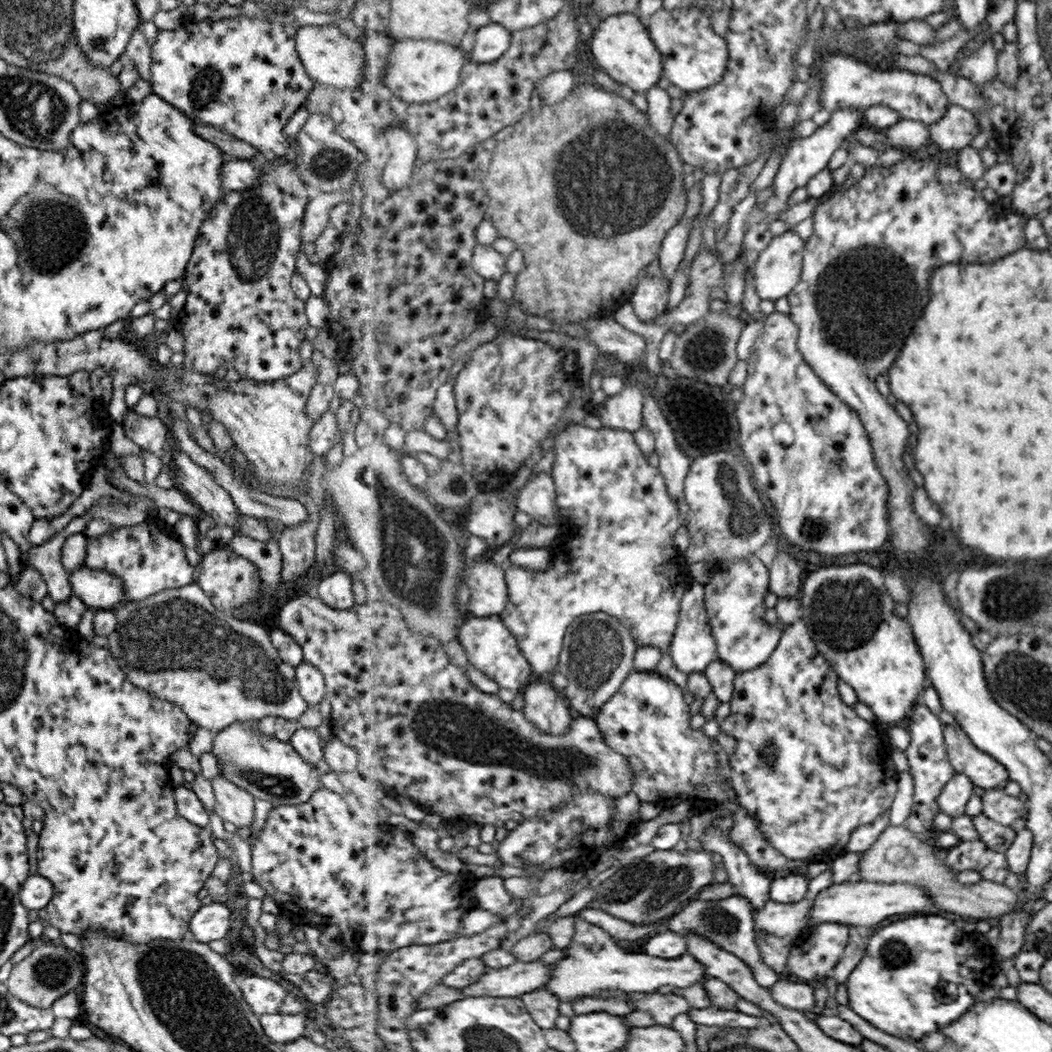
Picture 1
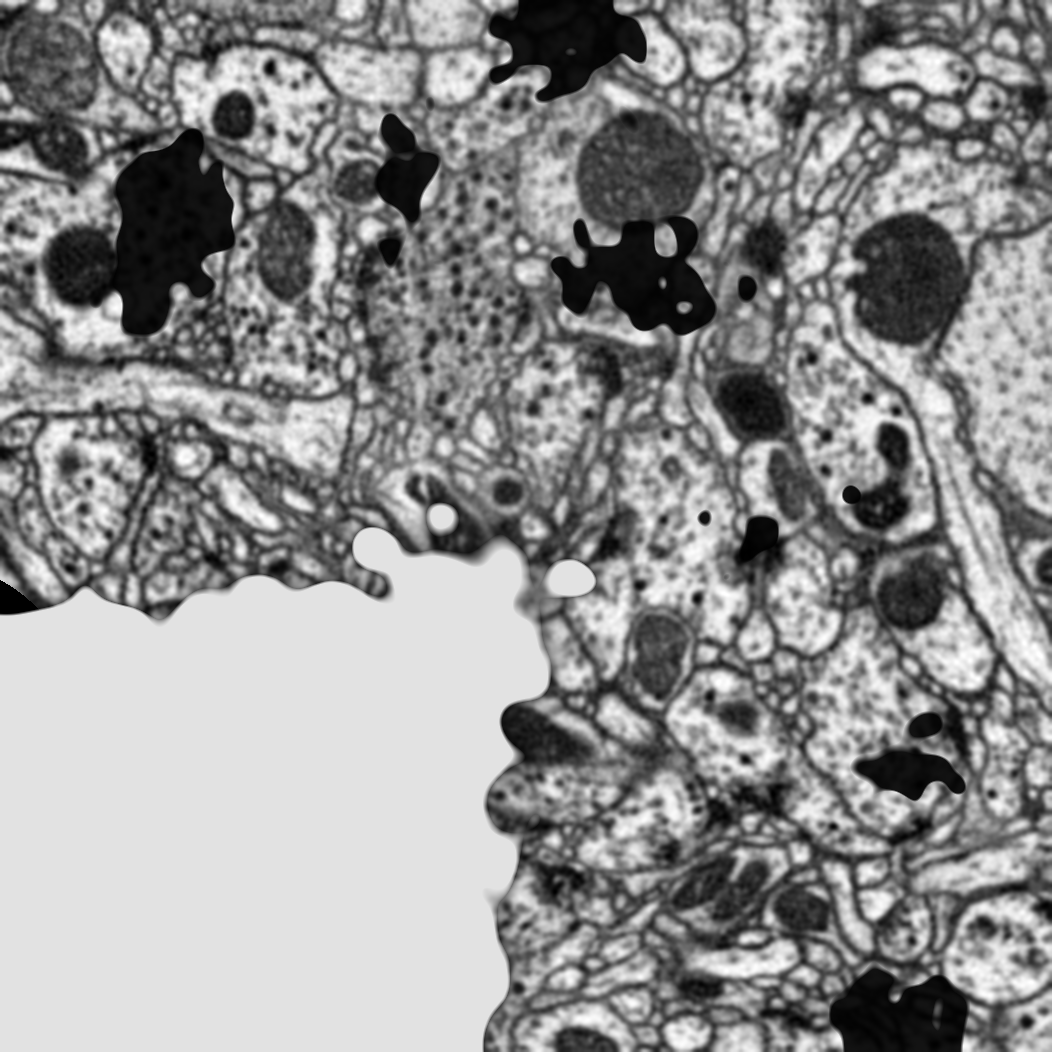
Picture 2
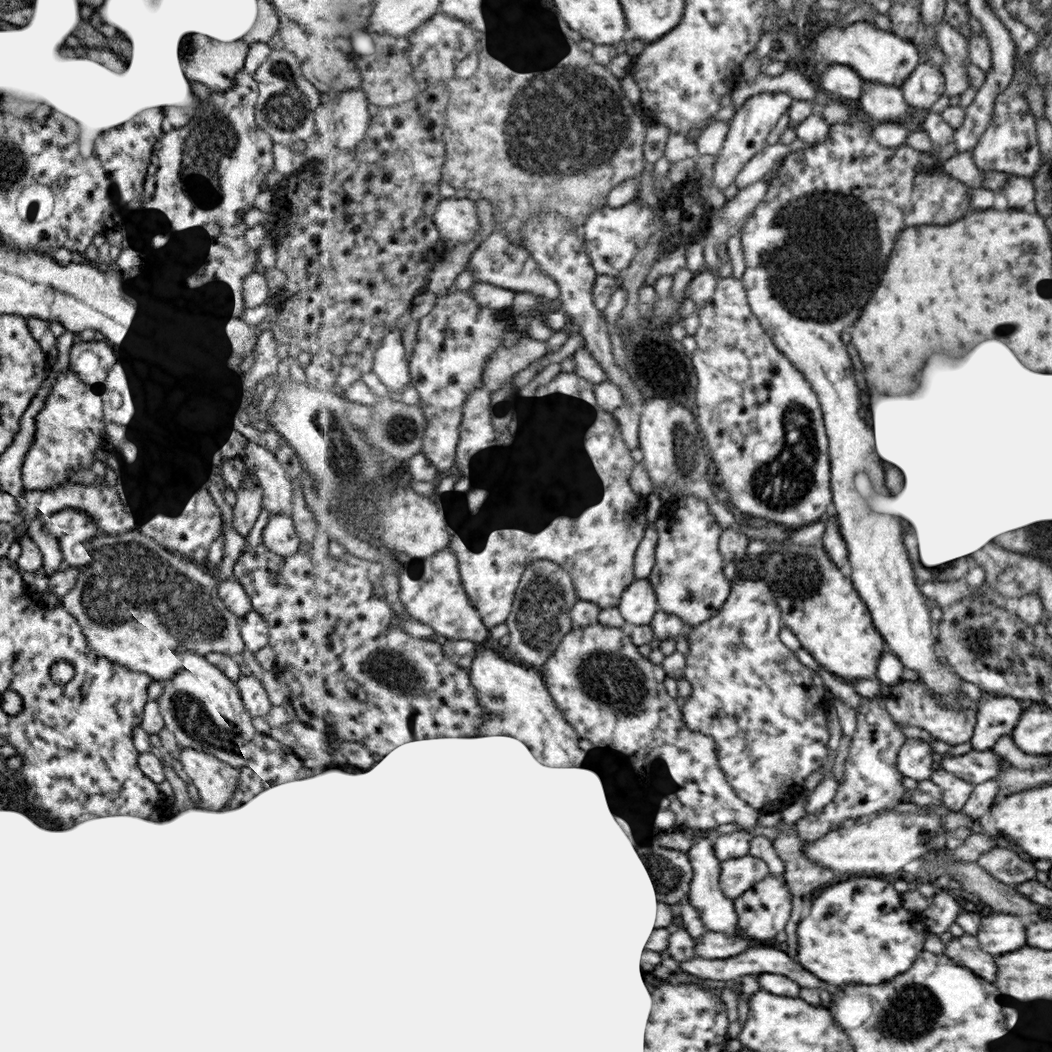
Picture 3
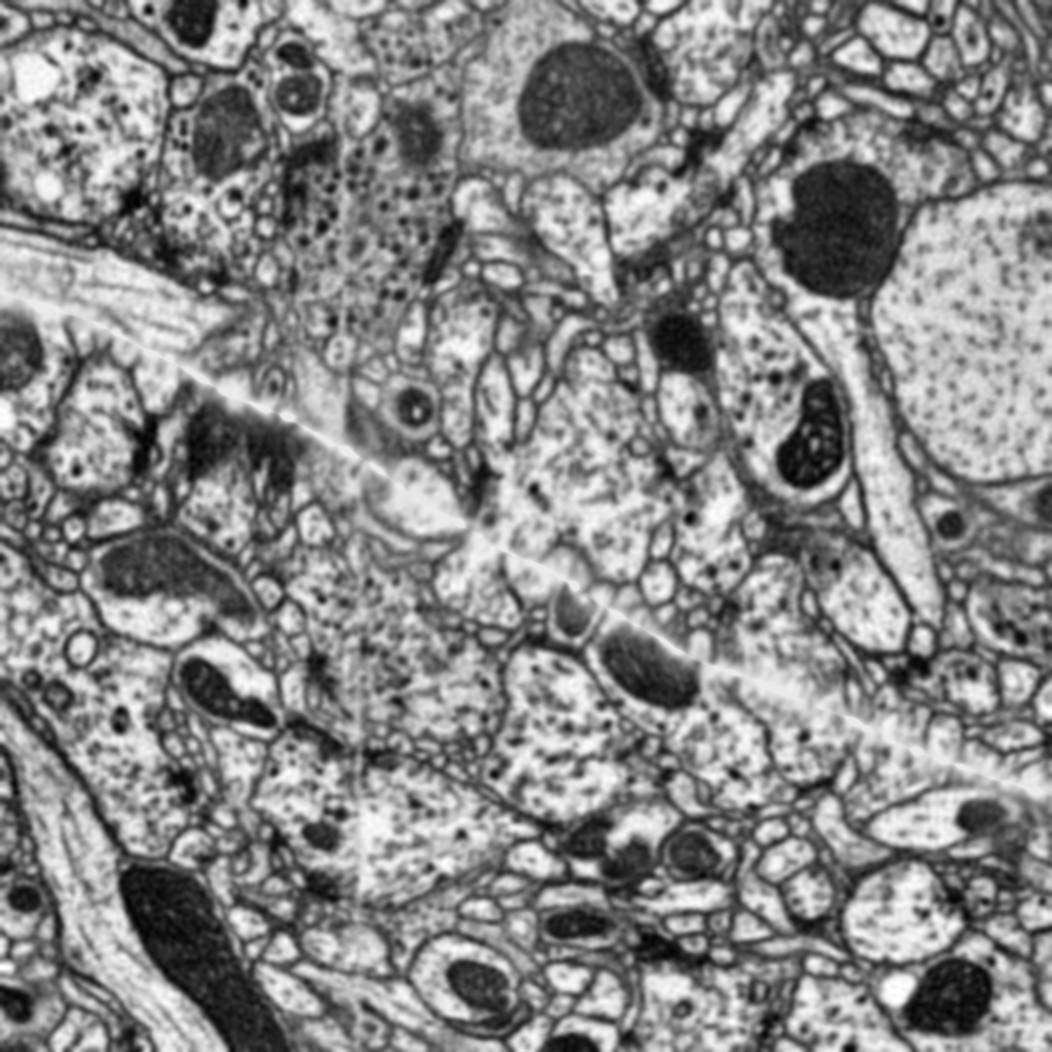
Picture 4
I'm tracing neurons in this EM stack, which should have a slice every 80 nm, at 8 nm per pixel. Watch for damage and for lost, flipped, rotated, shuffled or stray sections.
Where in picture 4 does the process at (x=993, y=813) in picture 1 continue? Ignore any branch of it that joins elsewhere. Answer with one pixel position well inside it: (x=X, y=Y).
(x=1013, y=735)

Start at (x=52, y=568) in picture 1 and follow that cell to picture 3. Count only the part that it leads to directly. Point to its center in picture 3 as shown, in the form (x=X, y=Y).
(x=0, y=507)

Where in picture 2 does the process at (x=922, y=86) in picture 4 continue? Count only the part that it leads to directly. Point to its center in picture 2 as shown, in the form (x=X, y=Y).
(x=942, y=114)

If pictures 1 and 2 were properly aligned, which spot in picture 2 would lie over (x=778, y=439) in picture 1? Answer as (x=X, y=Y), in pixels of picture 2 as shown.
(x=828, y=422)

